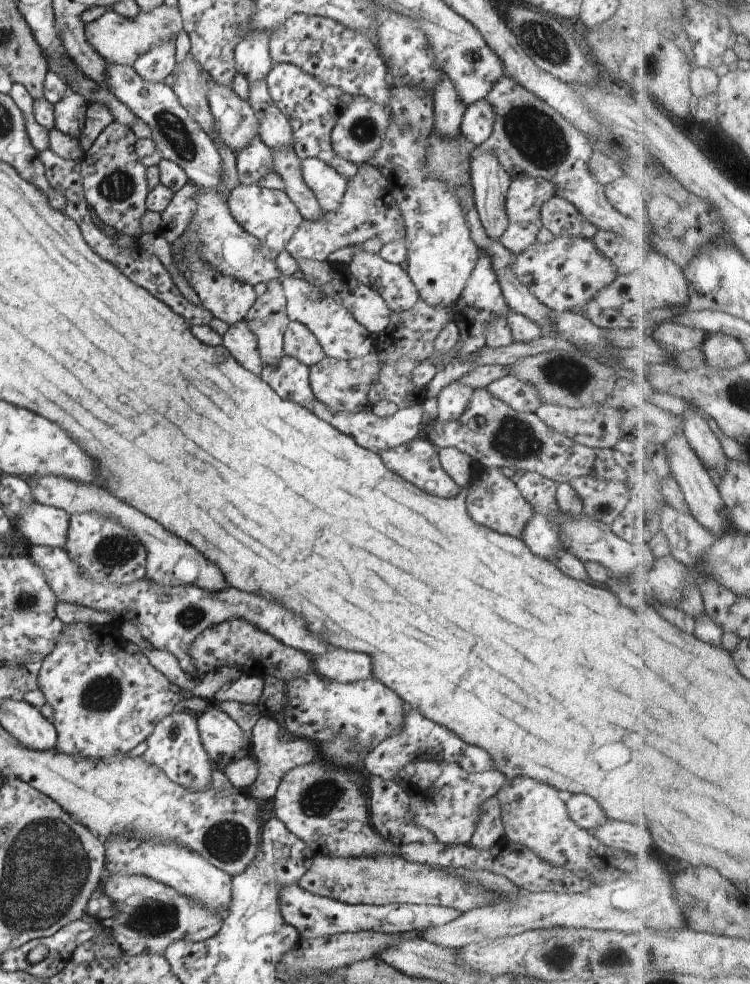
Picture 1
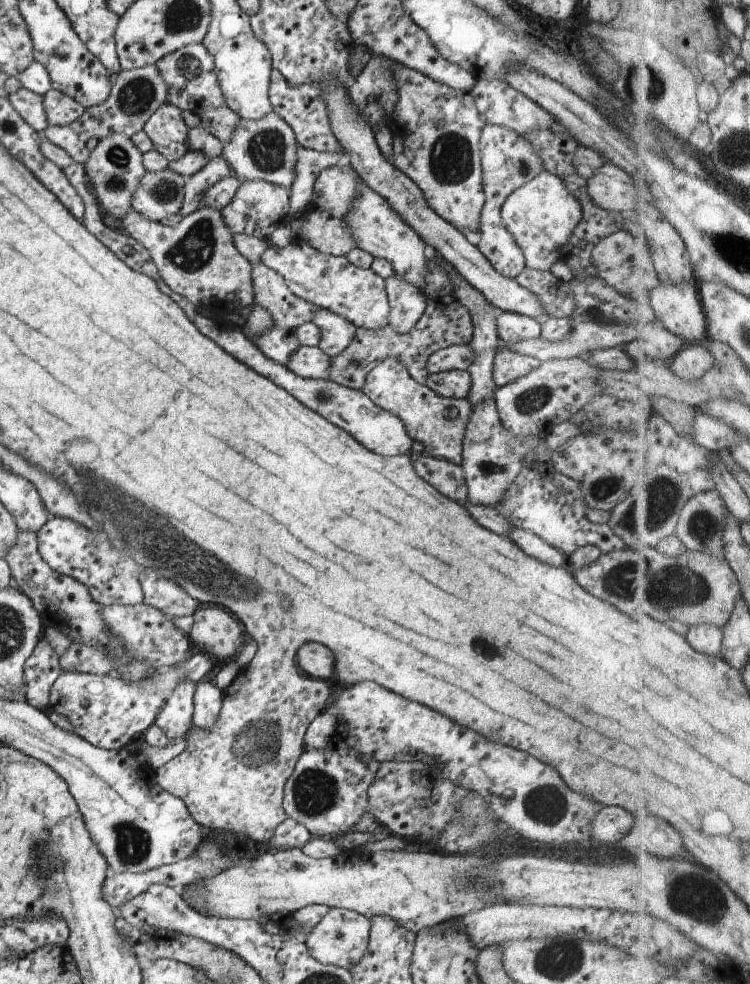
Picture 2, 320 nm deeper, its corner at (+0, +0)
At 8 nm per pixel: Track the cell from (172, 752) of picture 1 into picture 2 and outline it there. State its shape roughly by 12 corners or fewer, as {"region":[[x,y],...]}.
{"region":[[195,683],[178,684],[155,724],[176,742],[193,726]]}

